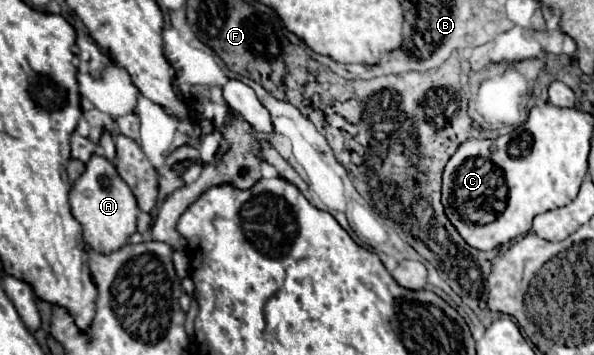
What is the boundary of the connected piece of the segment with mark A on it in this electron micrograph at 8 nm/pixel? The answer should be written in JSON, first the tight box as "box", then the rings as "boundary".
{"box":[69,154,139,254],"boundary":[[[93,154],[85,164],[85,172],[73,184],[69,192],[69,204],[75,220],[83,226],[85,242],[101,254],[109,254],[111,250],[119,250],[127,242],[127,238],[137,230],[135,220],[139,214],[135,196],[131,188],[119,178],[115,166],[107,162],[103,156]]]}

